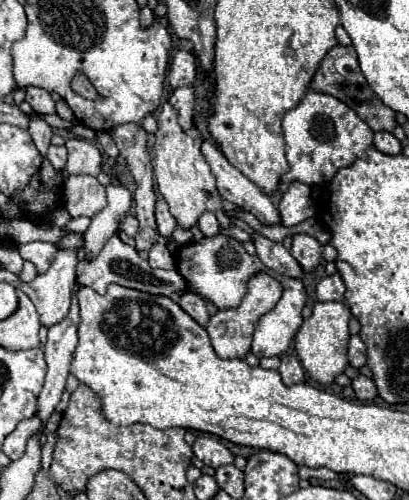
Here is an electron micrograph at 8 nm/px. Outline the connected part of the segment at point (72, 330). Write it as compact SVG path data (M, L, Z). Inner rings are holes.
M73 292L73 302L71 302L69 314L57 326L49 328L49 338L43 346L45 360L49 366L43 390L37 398L37 418L41 420L43 426L49 422L49 418L65 390L71 356L77 346L77 324L79 324L79 308L77 308L75 292Z

